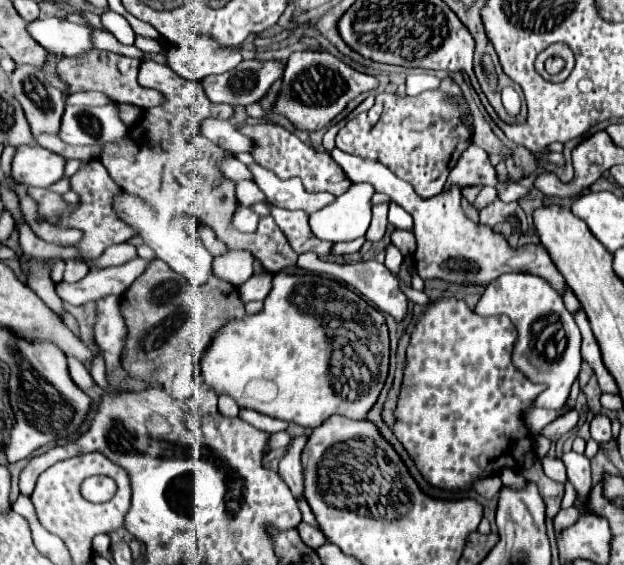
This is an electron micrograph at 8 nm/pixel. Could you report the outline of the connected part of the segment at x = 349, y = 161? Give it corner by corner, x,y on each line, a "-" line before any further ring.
339,148
331,150
331,158
345,170
345,174
351,178
351,182
371,182
375,192
387,194
395,204
399,204
403,210
407,210
413,216
415,228
413,234
417,238
417,250
413,254
417,274
423,280
445,280
453,284
477,284
487,286
495,278
499,278
505,272
527,272
545,278
561,296
569,288
559,268
553,264
547,248
539,244
525,244
521,248
511,248
507,238
489,226
481,222
469,220
461,210
461,192
459,188
451,188
445,194
437,194
433,198
421,198
415,194
413,188
409,188
409,182
395,178
395,174
385,168
383,164
367,158
359,158
353,154
347,154

